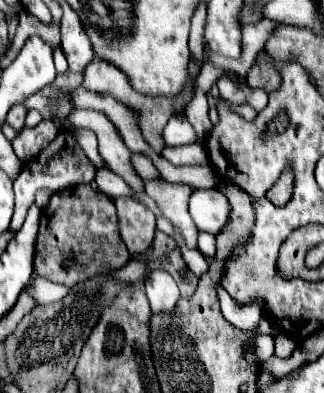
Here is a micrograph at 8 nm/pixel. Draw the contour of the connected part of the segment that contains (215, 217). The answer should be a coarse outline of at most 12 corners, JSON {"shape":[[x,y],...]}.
{"shape":[[195,189],[189,213],[199,231],[215,235],[227,223],[227,199]]}

